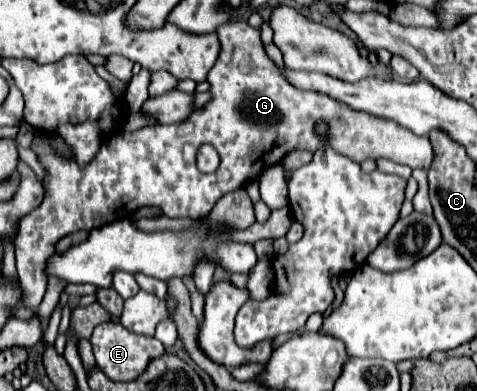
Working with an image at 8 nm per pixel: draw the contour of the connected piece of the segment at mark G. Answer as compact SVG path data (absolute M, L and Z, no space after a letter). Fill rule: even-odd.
M230 20L218 26L216 30L220 44L222 44L222 54L218 56L218 62L214 68L208 72L208 82L210 82L210 92L212 100L204 106L192 112L184 124L170 124L170 126L146 126L136 132L120 132L106 140L100 148L100 152L94 156L92 164L88 166L78 166L76 158L66 158L58 154L46 136L36 136L32 142L32 150L36 152L38 162L46 170L44 176L44 200L42 204L32 210L24 220L20 222L18 236L16 236L16 266L18 266L18 280L22 286L22 296L24 296L24 306L26 308L38 308L42 302L42 296L46 292L46 262L56 250L56 242L76 230L92 230L100 228L104 224L116 222L122 216L132 214L134 210L142 206L156 206L164 212L168 218L200 218L210 214L214 208L214 202L218 202L226 192L232 192L256 176L262 174L264 168L280 164L282 156L292 152L294 148L304 148L304 150L316 150L324 140L320 140L314 132L316 120L328 120L330 122L330 144L336 148L336 152L352 158L352 160L366 160L366 158L388 158L398 164L406 164L410 168L424 168L428 170L432 164L432 144L426 136L416 136L406 128L400 128L392 120L384 118L374 118L374 116L364 116L364 112L356 112L346 108L346 104L340 104L324 94L316 92L300 92L298 88L292 88L278 72L276 64L268 54L264 52L262 40L260 40L260 30L252 28L246 20ZM202 144L210 144L216 148L220 154L220 166L212 174L204 174L196 168L196 154Z

